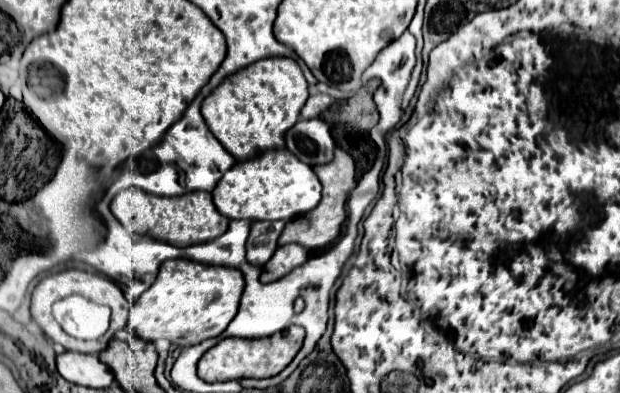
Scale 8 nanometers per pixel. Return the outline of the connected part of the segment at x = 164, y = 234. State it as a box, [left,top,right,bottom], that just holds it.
[111,187,229,247]

